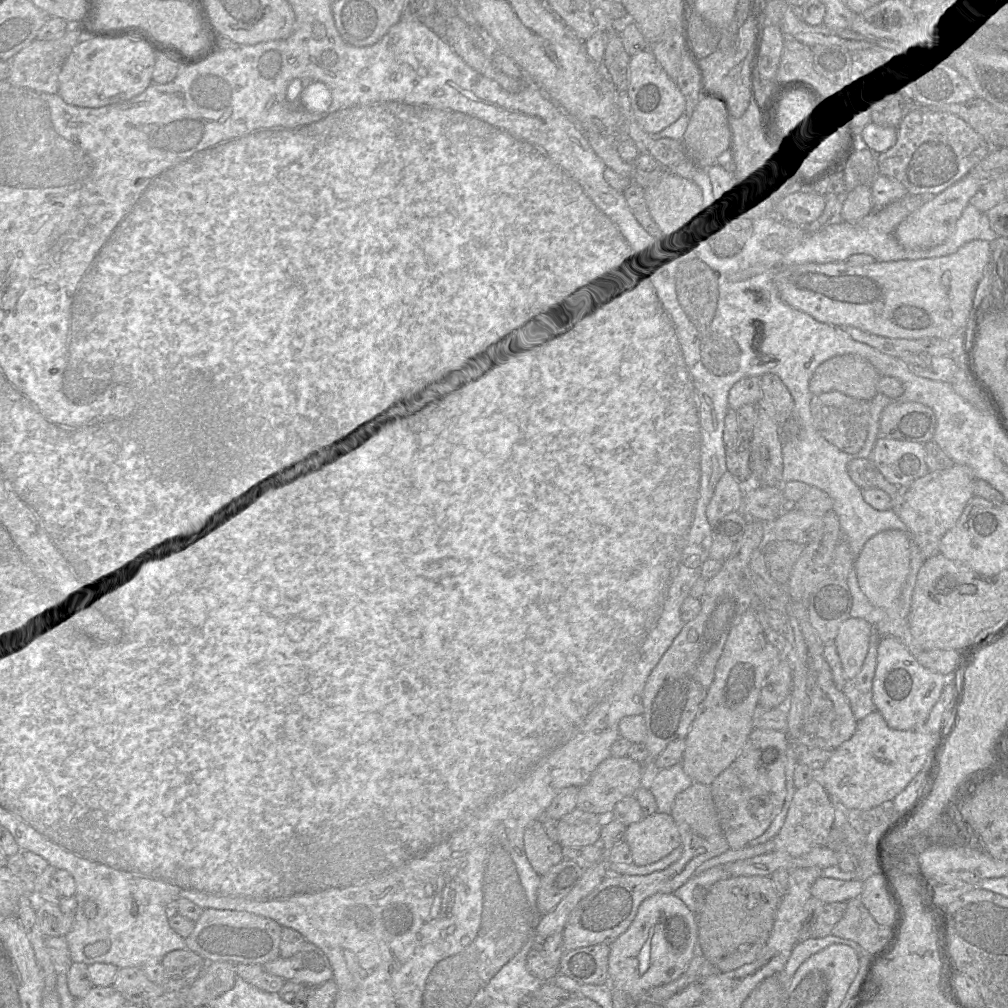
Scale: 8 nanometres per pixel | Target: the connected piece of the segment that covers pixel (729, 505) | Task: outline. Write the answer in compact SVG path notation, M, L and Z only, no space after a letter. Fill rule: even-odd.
M728 471L718 481L714 495L708 504L706 516L713 526L725 515L739 510L744 486Z

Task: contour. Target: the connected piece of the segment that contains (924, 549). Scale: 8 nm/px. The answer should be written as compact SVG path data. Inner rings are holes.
M955 463L950 468L928 472L908 485L898 486L892 497L892 510L907 526L913 543L925 559L939 553L942 537L954 527L965 506L975 496L974 481L975 478L968 467Z

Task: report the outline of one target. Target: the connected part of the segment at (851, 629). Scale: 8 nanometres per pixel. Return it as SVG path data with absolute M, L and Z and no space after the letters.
M849 618L840 625L834 642L847 681L860 672L872 632L873 626L861 618Z

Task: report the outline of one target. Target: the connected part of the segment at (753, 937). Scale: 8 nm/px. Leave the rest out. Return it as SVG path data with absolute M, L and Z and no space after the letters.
M728 877L715 883L698 914L698 943L704 956L720 972L755 961L768 940L780 899L770 877Z

